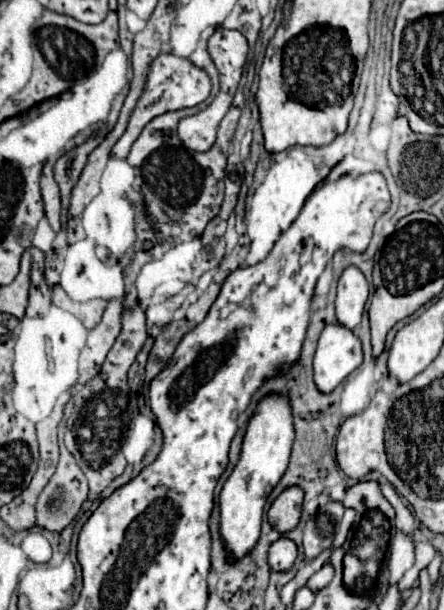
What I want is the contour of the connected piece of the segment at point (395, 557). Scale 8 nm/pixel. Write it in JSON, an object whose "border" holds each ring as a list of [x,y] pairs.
{"border":[[[396,532],[390,542],[390,556],[388,556],[388,570],[390,570],[390,584],[398,582],[408,568],[414,566],[414,540],[404,532]]]}

